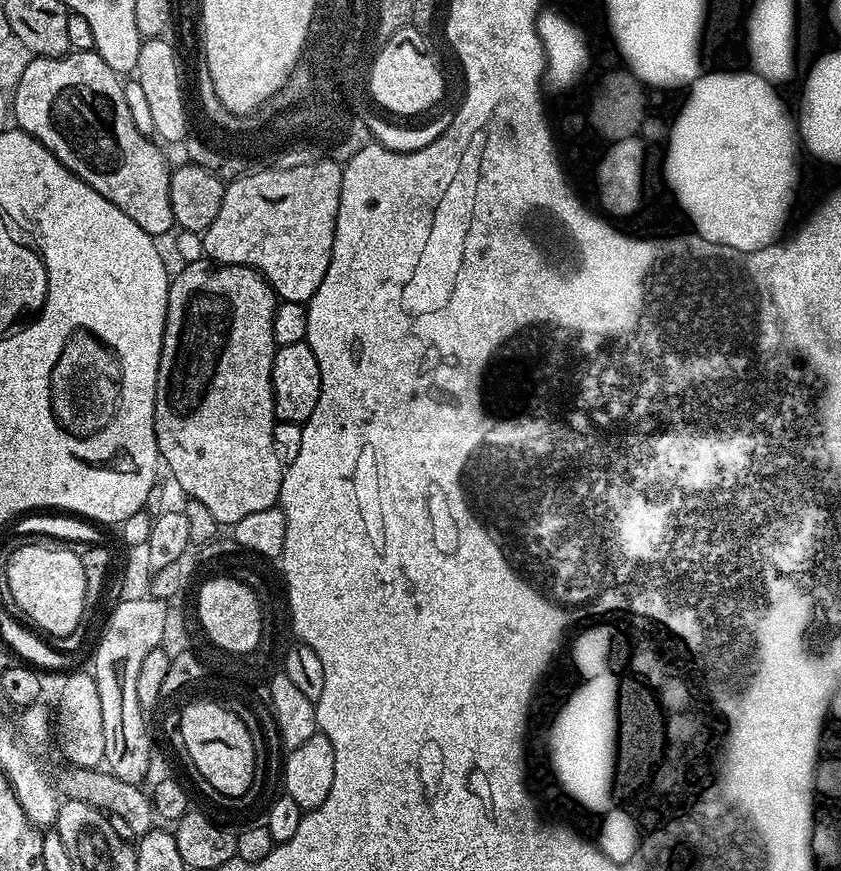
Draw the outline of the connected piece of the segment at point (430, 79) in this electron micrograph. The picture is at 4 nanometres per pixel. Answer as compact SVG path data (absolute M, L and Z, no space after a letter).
M416 30L396 32L378 50L375 59L372 81L369 86L371 103L385 108L388 112L393 112L393 114L388 114L396 118L419 117L421 114L435 109L437 107L435 104L444 96L444 76L440 73L435 58L427 56L420 49L424 44L424 40L420 36L423 35Z

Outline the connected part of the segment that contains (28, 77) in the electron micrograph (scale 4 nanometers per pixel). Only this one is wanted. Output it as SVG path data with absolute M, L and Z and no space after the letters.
M69 50L64 56L33 56L11 93L10 116L14 124L16 120L15 127L19 131L29 132L45 144L75 176L82 178L82 182L98 190L102 198L114 202L126 218L138 222L146 234L161 238L176 224L170 206L170 164L160 153L161 145L155 139L147 140L140 133L120 80L118 73L110 70L94 50Z

